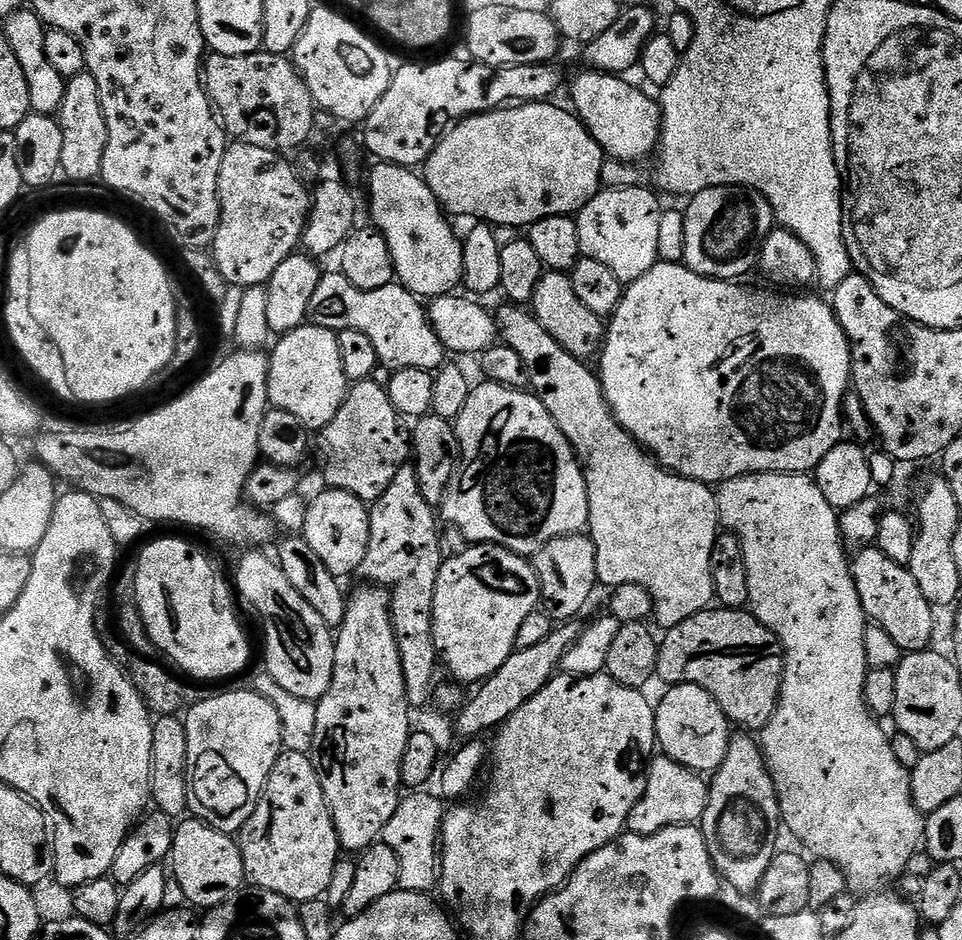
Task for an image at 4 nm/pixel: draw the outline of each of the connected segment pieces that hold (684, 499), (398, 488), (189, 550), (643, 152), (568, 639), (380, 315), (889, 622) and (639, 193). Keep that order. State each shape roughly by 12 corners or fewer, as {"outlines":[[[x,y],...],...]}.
{"outlines":[[[527,307],[499,339],[580,461],[596,578],[667,630],[714,600],[716,493],[614,418]],[[415,463],[371,501],[358,572],[390,589],[408,702],[433,699],[441,525]],[[184,540],[141,550],[134,606],[200,682],[247,666],[229,581]],[[616,74],[572,80],[605,157],[636,164],[660,140],[660,105]],[[564,622],[517,648],[455,713],[476,738],[557,675],[581,631]],[[325,271],[308,320],[359,330],[380,364],[432,372],[446,350],[399,282],[358,290]],[[864,546],[850,569],[865,617],[901,653],[931,645],[934,606],[905,565]],[[604,188],[575,217],[581,253],[621,282],[660,260],[661,197]]]}

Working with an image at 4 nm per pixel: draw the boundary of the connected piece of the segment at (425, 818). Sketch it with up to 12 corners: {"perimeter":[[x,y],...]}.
{"perimeter":[[416,790],[386,822],[400,888],[438,884],[439,795]]}

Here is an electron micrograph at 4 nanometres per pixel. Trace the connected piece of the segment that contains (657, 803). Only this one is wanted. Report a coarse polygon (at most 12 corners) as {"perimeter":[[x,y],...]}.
{"perimeter":[[657,755],[627,831],[699,825],[709,781]]}

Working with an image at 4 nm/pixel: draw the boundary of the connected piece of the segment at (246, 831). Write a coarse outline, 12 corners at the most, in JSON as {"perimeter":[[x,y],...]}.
{"perimeter":[[281,751],[238,833],[252,888],[327,893],[342,849],[309,753]]}

